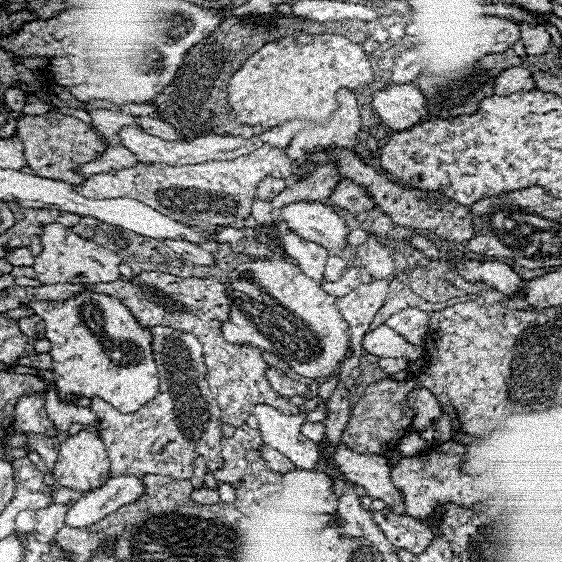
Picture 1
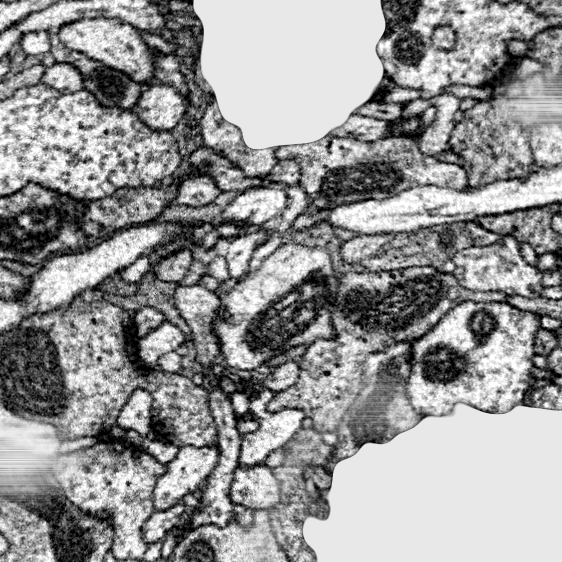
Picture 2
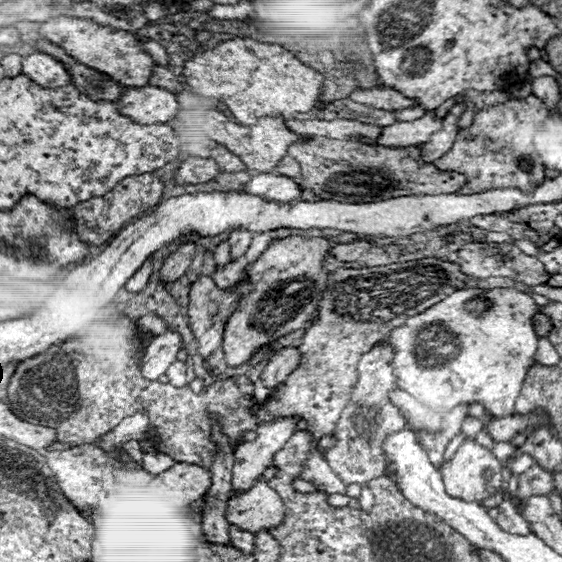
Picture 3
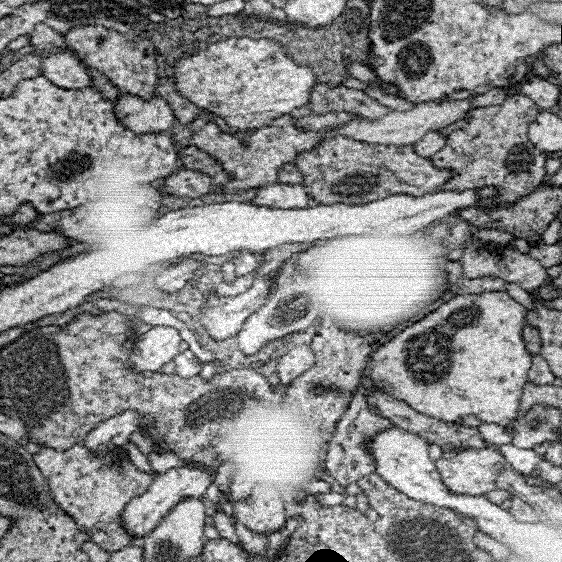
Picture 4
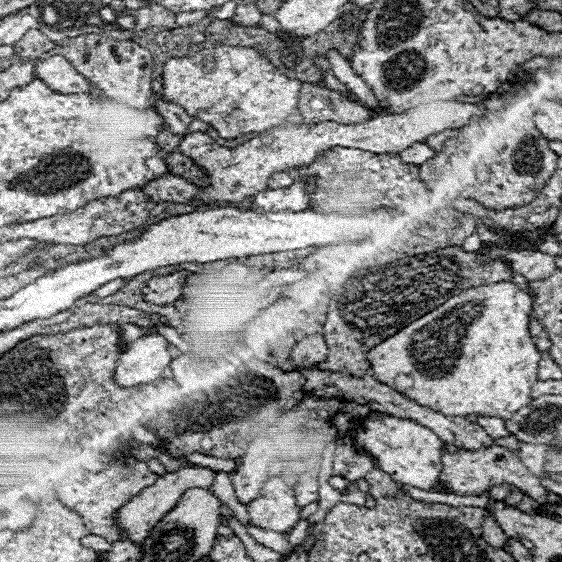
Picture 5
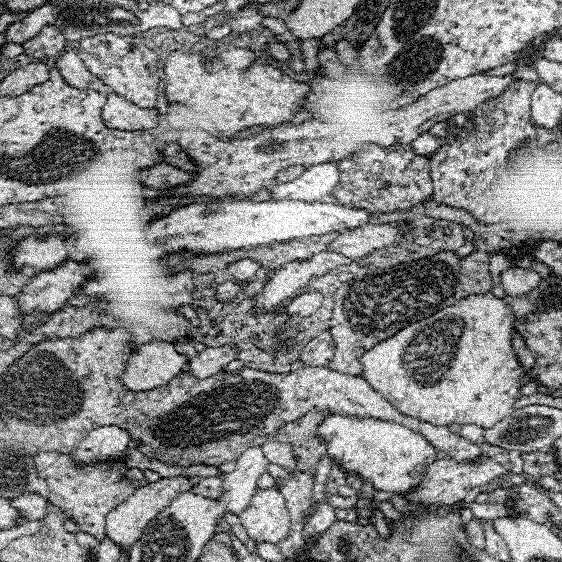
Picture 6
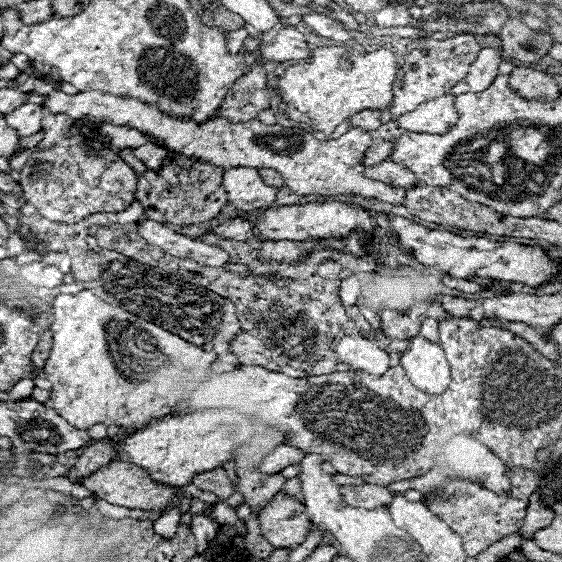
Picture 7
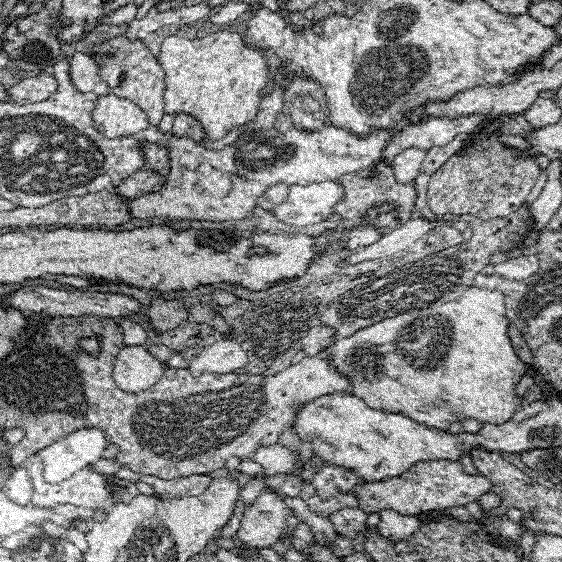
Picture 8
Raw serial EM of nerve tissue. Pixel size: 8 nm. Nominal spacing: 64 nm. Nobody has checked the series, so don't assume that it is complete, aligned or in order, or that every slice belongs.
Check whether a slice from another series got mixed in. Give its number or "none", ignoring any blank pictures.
none

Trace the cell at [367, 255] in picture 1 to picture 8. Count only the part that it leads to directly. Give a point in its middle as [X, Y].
[164, 314]

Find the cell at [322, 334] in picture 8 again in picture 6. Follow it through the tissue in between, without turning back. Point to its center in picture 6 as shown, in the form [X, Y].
[321, 351]

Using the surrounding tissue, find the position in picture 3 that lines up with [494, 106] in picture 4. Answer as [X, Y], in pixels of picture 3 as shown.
[501, 107]

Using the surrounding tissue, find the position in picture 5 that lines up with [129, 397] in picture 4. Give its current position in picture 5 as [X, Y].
[123, 406]

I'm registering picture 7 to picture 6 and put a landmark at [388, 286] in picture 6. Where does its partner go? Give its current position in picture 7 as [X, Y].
[177, 292]

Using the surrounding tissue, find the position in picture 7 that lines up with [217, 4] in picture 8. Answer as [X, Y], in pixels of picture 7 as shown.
[340, 20]

